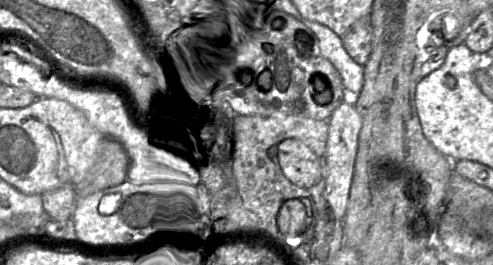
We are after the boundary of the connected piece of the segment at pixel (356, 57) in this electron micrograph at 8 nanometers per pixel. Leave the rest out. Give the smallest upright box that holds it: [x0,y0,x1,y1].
[341,16,373,66]

